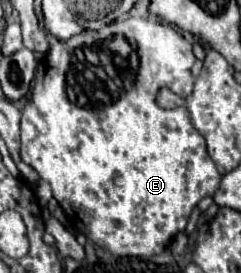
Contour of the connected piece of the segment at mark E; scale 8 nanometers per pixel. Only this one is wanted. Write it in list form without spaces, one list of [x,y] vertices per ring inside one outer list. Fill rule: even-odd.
[[[127,18],[127,24],[111,24],[105,26],[103,30],[85,30],[83,34],[71,38],[71,42],[61,44],[61,52],[57,56],[57,62],[49,64],[49,58],[39,62],[33,88],[31,88],[31,102],[23,108],[21,112],[21,160],[29,164],[31,168],[37,170],[37,174],[47,180],[53,188],[53,198],[59,202],[63,208],[67,220],[73,224],[73,228],[81,234],[85,234],[89,240],[93,240],[97,246],[107,248],[115,256],[155,256],[161,254],[173,240],[177,232],[183,232],[187,226],[187,220],[197,206],[197,202],[205,196],[213,196],[215,190],[219,188],[221,174],[217,172],[213,160],[207,154],[207,144],[205,138],[195,130],[191,116],[185,106],[173,108],[173,110],[163,110],[155,102],[155,94],[161,88],[169,88],[181,98],[187,98],[193,92],[193,74],[191,66],[195,64],[195,56],[191,52],[191,42],[187,42],[171,24],[163,24],[153,18]]]

